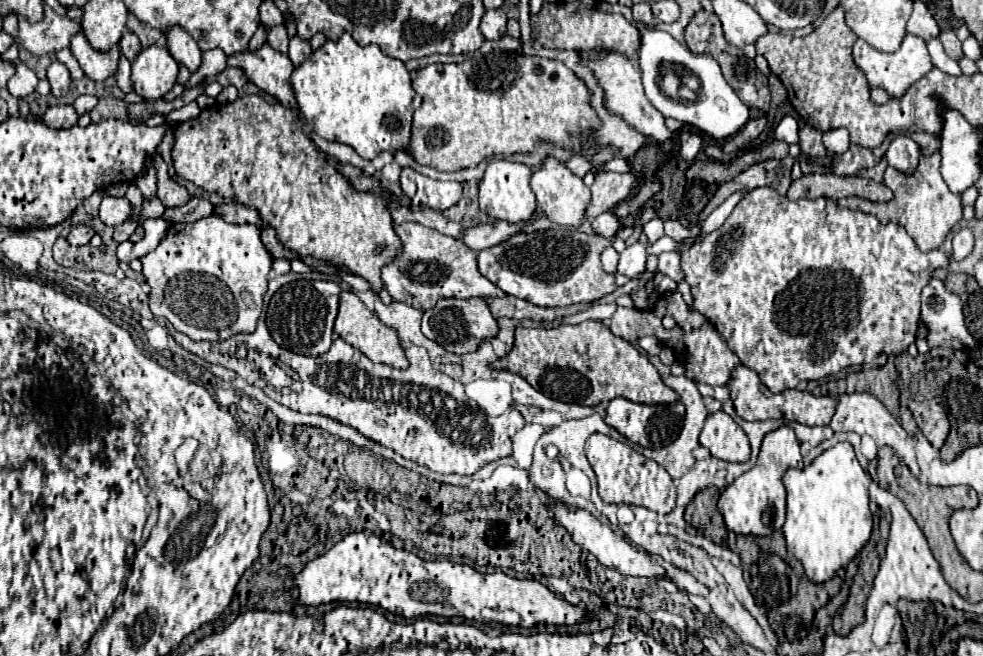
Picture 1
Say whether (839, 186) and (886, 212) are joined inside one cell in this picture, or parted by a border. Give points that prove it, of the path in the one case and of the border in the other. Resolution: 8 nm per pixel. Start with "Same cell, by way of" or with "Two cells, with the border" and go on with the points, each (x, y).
Two cells, with the border (836, 202), (838, 199), (853, 196), (861, 197), (874, 203), (890, 202), (894, 198), (894, 192), (892, 191)

